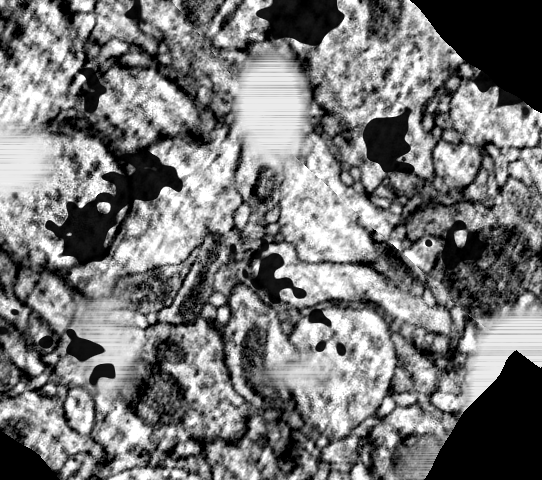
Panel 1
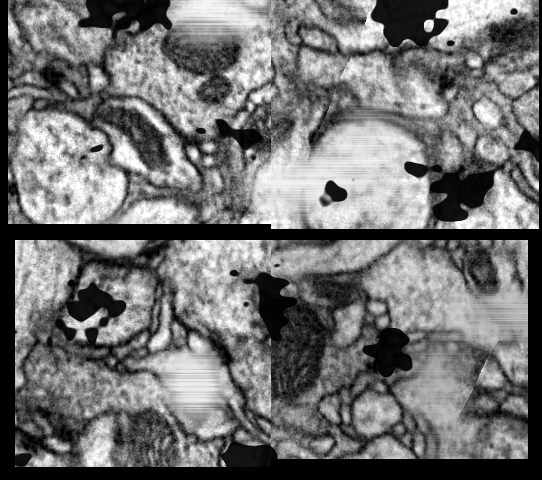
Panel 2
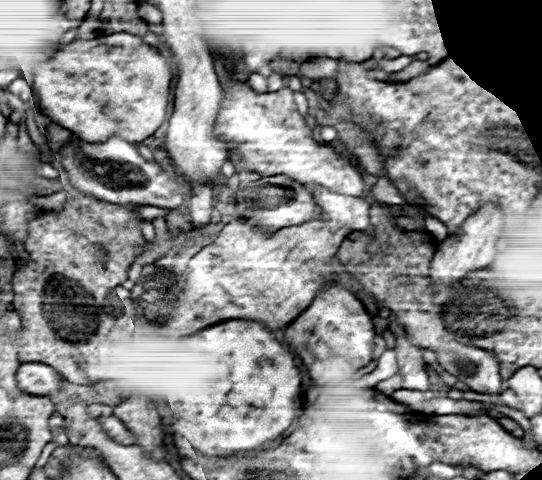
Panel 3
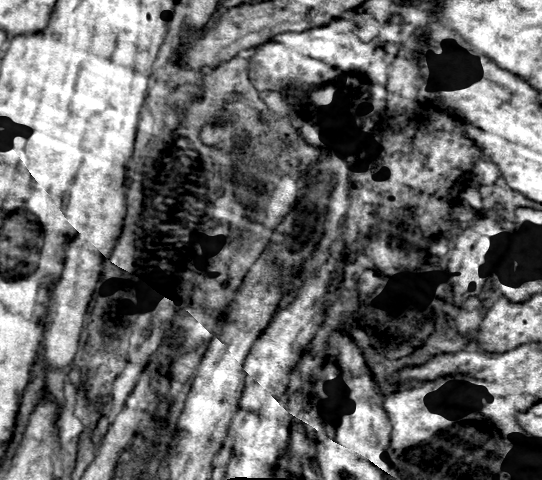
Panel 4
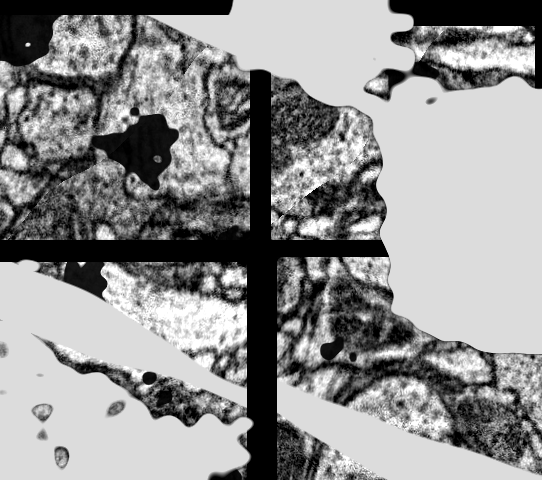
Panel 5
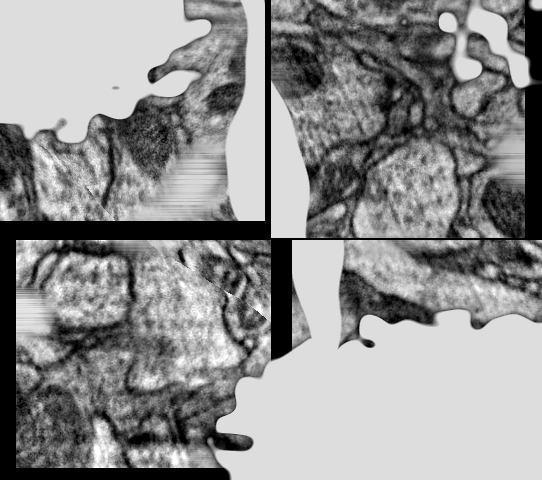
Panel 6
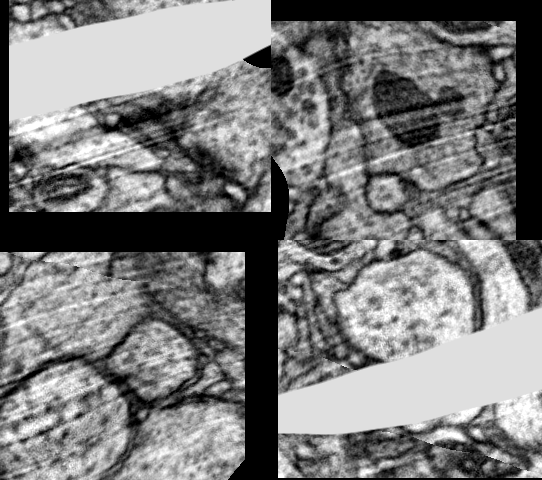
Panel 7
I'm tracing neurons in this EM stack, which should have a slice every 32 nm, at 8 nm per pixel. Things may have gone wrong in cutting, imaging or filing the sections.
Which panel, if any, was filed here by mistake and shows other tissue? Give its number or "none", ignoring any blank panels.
4

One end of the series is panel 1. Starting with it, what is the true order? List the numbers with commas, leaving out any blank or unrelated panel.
1, 2, 3, 7, 6, 5

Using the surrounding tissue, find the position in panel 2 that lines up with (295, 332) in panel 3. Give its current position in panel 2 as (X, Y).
(90, 272)

